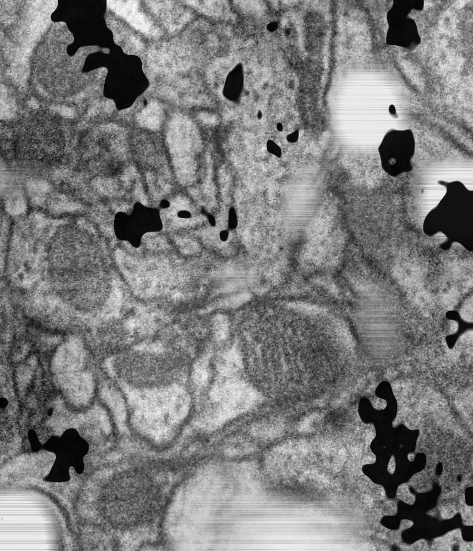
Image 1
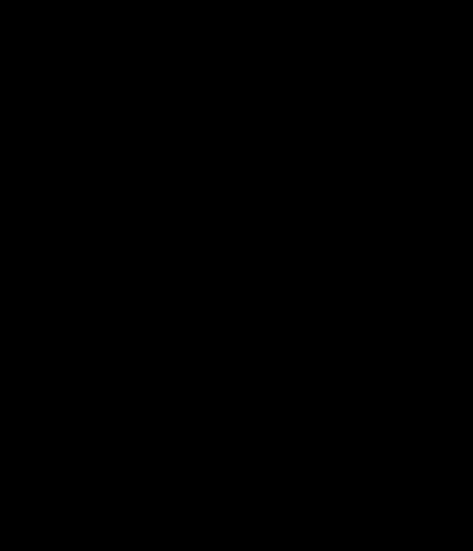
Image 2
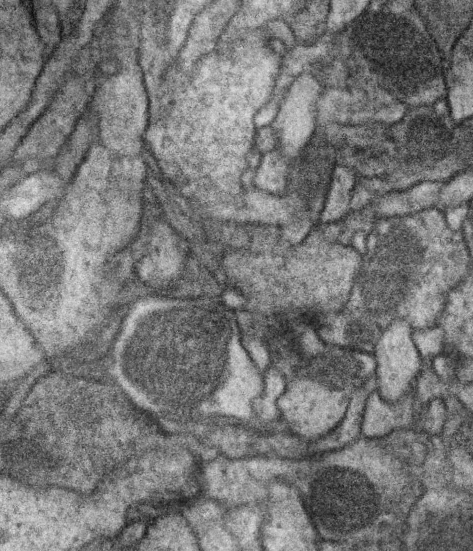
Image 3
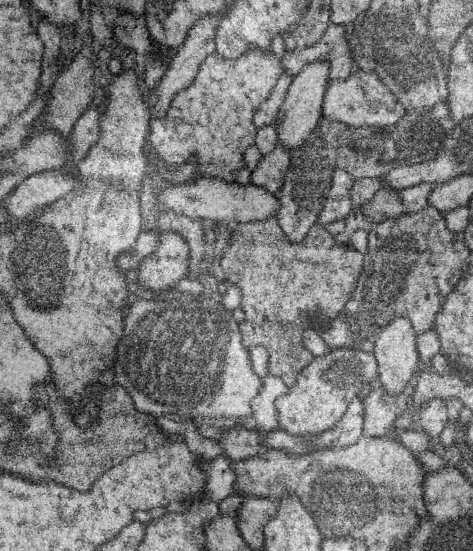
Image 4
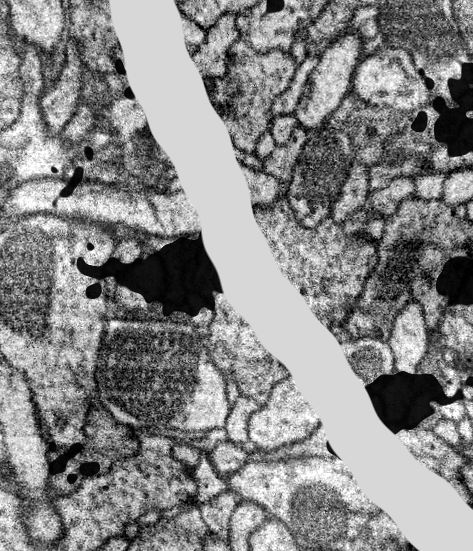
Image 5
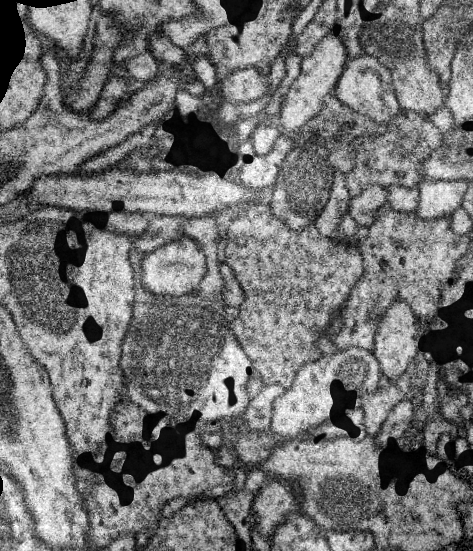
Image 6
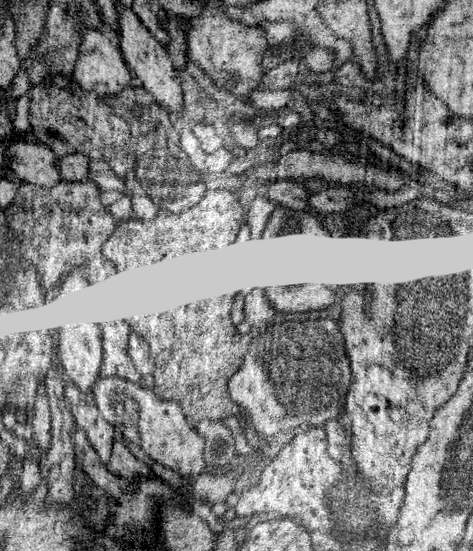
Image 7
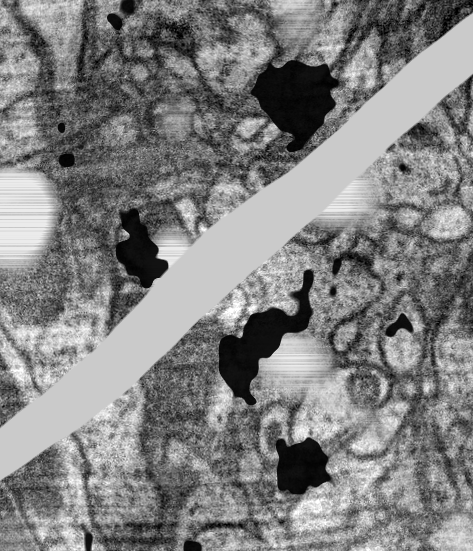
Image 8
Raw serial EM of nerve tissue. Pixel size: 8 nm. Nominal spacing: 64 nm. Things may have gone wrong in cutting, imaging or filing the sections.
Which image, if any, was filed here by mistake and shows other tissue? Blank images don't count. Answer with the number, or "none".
none

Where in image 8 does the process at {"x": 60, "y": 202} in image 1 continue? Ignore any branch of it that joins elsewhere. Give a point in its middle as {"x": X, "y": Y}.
{"x": 371, "y": 226}

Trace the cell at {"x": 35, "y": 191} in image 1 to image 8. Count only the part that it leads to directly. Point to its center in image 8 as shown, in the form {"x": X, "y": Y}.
{"x": 406, "y": 220}

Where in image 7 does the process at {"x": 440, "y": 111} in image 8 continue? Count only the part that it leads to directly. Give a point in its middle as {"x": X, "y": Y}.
{"x": 38, "y": 70}

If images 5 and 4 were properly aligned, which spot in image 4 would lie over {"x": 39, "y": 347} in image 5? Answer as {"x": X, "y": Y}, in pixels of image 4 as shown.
{"x": 61, "y": 334}

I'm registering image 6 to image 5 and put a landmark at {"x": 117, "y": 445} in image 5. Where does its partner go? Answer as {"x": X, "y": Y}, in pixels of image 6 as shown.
{"x": 135, "y": 434}

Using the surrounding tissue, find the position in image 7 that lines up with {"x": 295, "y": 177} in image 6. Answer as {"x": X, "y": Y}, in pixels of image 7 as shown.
{"x": 176, "y": 171}

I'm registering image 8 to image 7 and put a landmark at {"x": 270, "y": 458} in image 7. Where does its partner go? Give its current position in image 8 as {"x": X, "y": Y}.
{"x": 222, "y": 462}

